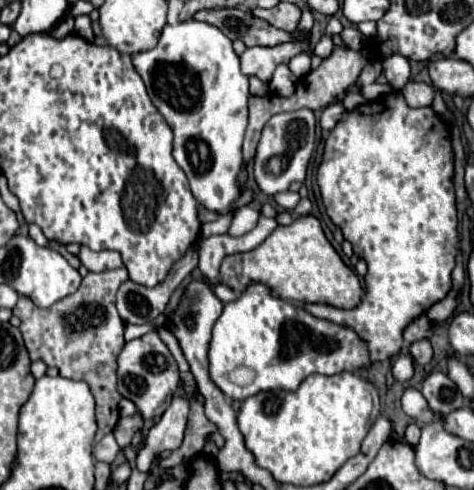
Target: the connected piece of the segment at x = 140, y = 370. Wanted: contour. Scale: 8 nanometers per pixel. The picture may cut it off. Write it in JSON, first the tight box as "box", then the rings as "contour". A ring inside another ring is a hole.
{"box":[118,333,178,419],"contour":[[[146,333],[138,339],[128,341],[118,355],[118,393],[130,399],[144,419],[154,419],[166,411],[178,387],[178,381],[178,365],[156,333]]]}

